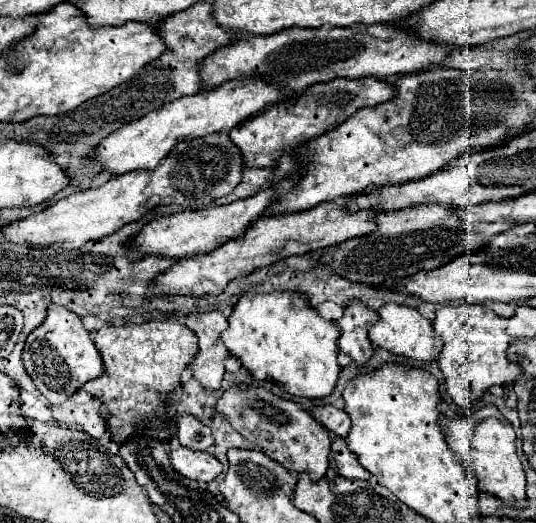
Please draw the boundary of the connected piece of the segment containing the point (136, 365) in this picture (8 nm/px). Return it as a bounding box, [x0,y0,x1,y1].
[83,312,197,442]

